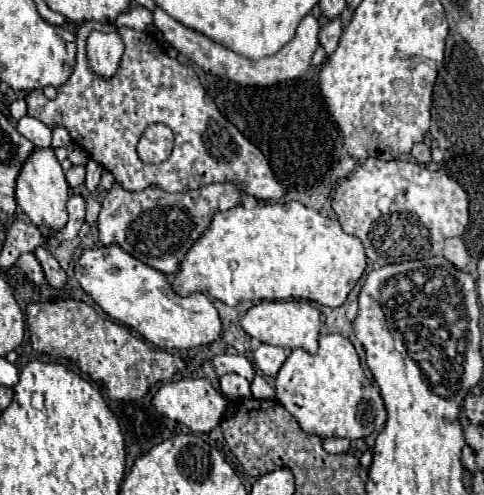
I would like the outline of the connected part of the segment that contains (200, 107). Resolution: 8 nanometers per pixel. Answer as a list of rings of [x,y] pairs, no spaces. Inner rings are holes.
[[[100,22],[82,24],[76,30],[78,56],[70,80],[58,88],[56,100],[48,100],[42,90],[28,92],[24,98],[28,116],[38,118],[48,128],[64,126],[70,138],[82,146],[94,162],[112,172],[116,182],[130,192],[140,192],[148,186],[158,186],[164,192],[186,192],[228,180],[258,200],[280,200],[284,196],[264,154],[218,112],[214,100],[206,94],[190,66],[182,66],[176,58],[166,56],[154,36],[120,28],[118,32],[126,50],[116,76],[105,80],[90,70],[86,56],[86,41],[92,30],[112,32],[118,28]],[[152,122],[170,126],[176,138],[172,156],[162,164],[144,164],[136,154],[138,138]]]

